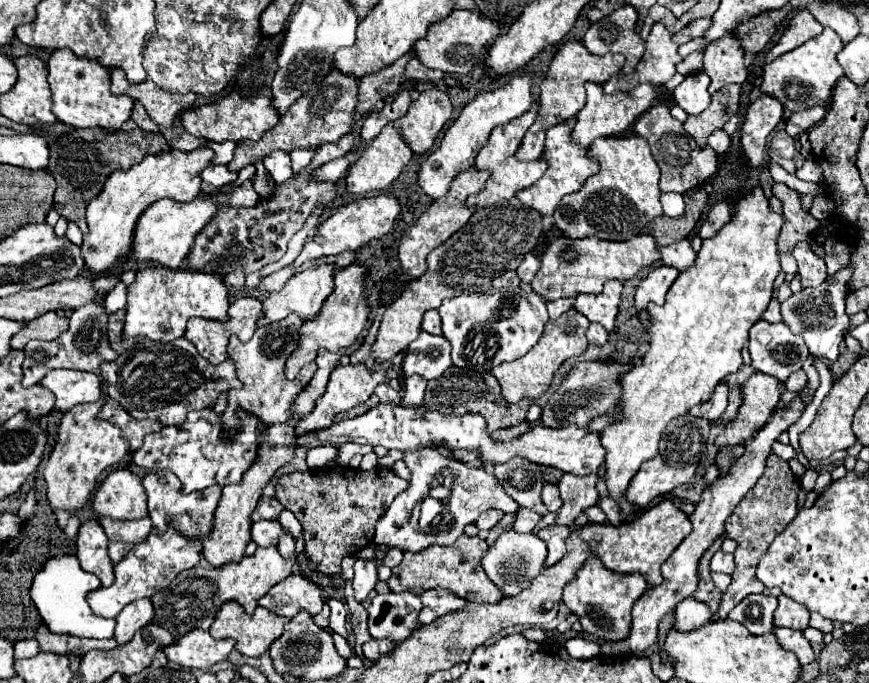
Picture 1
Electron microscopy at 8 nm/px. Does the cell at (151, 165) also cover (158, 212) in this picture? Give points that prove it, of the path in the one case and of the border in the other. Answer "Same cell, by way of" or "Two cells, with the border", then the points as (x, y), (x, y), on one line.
Two cells, with the border (131, 259), (136, 220), (139, 220), (140, 216), (153, 203), (164, 198), (174, 199), (176, 202), (191, 202), (202, 194)

